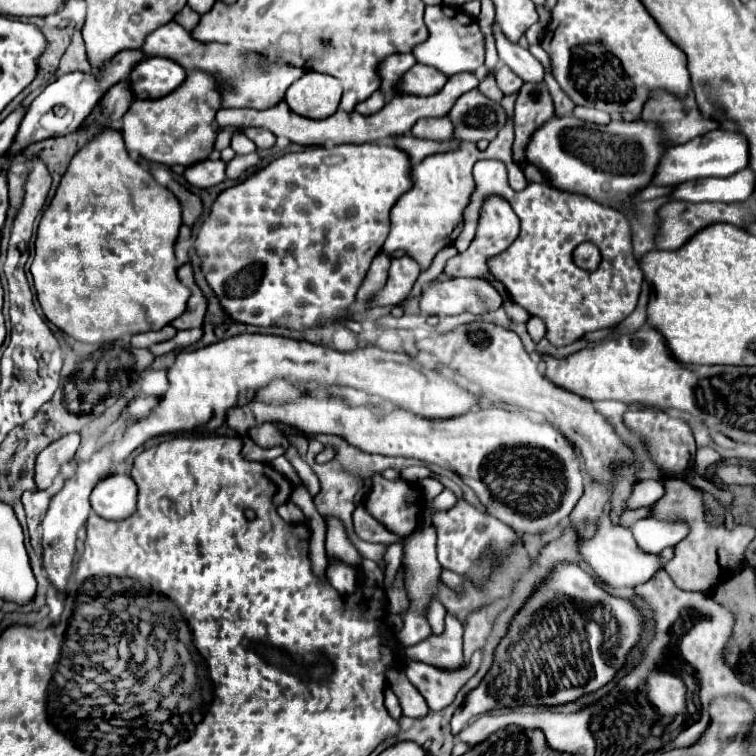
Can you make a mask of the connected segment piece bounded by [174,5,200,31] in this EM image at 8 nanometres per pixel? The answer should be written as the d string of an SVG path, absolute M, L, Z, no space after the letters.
M188 5L174 17L176 23L180 23L186 31L192 31L192 27L196 27L196 23L200 21L200 15L196 11L192 11Z

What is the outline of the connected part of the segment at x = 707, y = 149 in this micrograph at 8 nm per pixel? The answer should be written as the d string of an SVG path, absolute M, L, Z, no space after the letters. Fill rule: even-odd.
M710 131L708 135L692 139L692 143L674 145L670 147L656 171L654 183L656 185L678 185L692 179L706 179L706 177L730 177L748 167L748 139L744 133L736 131Z

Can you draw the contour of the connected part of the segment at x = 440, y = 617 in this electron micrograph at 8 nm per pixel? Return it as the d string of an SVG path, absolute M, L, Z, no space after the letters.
M432 601L430 607L428 607L428 622L436 635L442 635L444 633L444 615L446 615L446 609L440 601Z

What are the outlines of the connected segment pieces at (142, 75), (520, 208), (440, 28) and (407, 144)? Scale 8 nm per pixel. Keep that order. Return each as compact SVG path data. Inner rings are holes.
M148 57L148 63L140 63L132 71L130 87L136 97L156 99L172 93L186 79L186 69L166 57Z
M478 161L474 165L476 191L472 195L470 205L464 211L464 229L458 235L458 245L454 241L454 247L458 247L458 251L468 249L468 245L476 233L482 203L490 195L498 195L498 197L506 199L512 205L514 213L518 215L520 233L518 233L516 241L502 255L498 255L496 259L490 261L490 267L492 267L494 275L506 285L514 303L522 305L530 315L536 315L536 317L546 321L546 329L548 329L546 339L552 345L564 347L568 343L582 339L586 333L609 328L610 325L616 325L622 319L626 319L638 303L640 287L644 281L644 273L642 273L642 269L634 257L632 231L630 231L628 219L618 211L612 211L608 207L600 207L600 203L592 203L592 199L588 199L584 195L562 193L562 191L556 191L544 183L530 183L524 191L514 191L508 187L508 181L504 179L504 175L506 175L506 167L500 161ZM584 241L594 243L602 253L602 263L592 273L576 267L572 261L574 247L578 247Z
M432 5L432 7L426 7L424 21L430 31L430 37L412 51L420 63L438 69L446 77L452 77L462 71L482 71L484 69L484 53L486 53L484 35L474 17L466 15L464 11L456 7Z
M406 133L406 135L400 135L396 137L394 145L404 151L410 159L410 165L418 165L422 159L426 159L428 155L434 155L434 153L444 153L444 151L450 151L450 149L456 149L458 143L454 141L430 141L430 139L416 139L414 135Z

